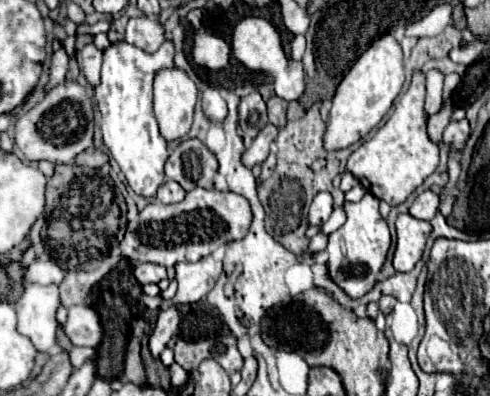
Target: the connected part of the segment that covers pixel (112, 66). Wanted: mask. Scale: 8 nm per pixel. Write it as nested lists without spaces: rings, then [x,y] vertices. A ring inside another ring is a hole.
[[[128,42],[110,44],[104,50],[102,82],[98,88],[94,88],[94,98],[98,100],[98,110],[102,114],[104,146],[118,162],[130,188],[144,198],[156,196],[158,188],[164,184],[164,164],[168,160],[168,144],[158,130],[156,116],[152,110],[152,80],[158,68],[172,66],[172,56],[174,56],[172,42],[164,42],[152,54]]]

